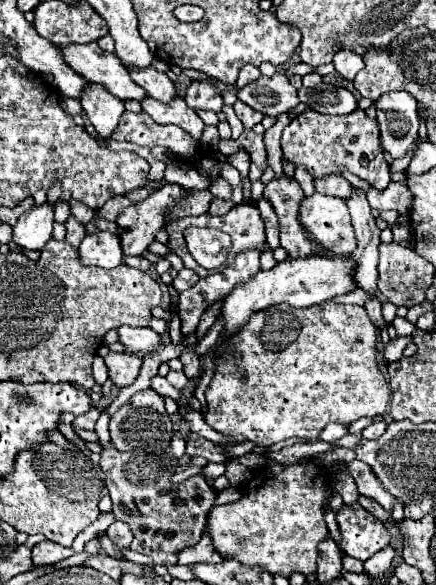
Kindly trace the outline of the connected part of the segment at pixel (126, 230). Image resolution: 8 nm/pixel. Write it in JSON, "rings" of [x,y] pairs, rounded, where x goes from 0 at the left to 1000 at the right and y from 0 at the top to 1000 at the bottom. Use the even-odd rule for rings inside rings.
{"rings":[[[376,315],[335,342],[284,356],[284,362],[275,362],[266,373],[280,431],[294,438],[321,438],[353,410],[353,400],[376,386],[376,366],[385,352],[422,335],[427,325],[417,318]]]}

